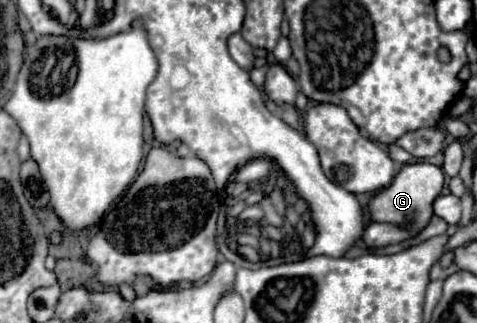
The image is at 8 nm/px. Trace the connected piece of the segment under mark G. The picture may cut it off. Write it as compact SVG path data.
M423 161L403 165L401 171L395 175L395 179L369 199L367 203L369 217L371 221L377 223L391 223L403 227L409 231L411 237L415 237L429 225L433 217L433 201L443 191L443 187L445 187L445 173L441 167Z

